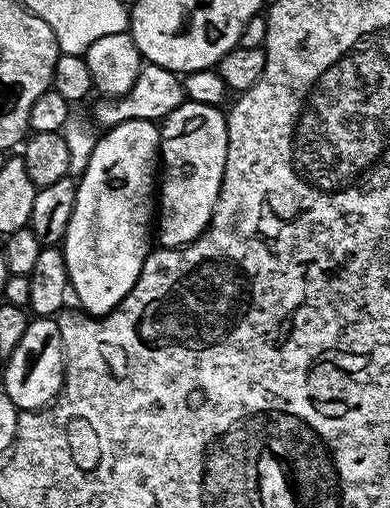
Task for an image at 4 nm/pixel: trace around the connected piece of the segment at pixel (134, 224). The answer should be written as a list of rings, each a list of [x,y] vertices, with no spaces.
[[[110,131],[99,136],[96,147],[92,151],[92,159],[88,159],[88,167],[81,173],[78,181],[78,194],[76,195],[76,207],[72,211],[72,219],[68,223],[68,231],[64,238],[64,252],[66,256],[67,275],[69,288],[78,296],[78,301],[83,310],[92,317],[102,317],[105,313],[112,312],[132,291],[136,279],[142,270],[142,264],[147,253],[152,249],[152,226],[156,221],[156,178],[160,173],[160,137],[154,133],[126,133],[130,131]]]

